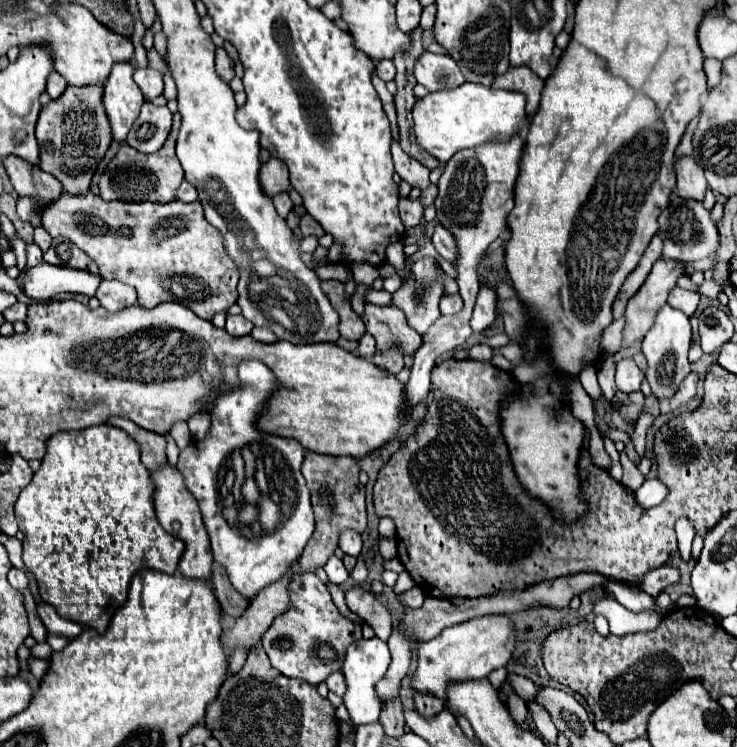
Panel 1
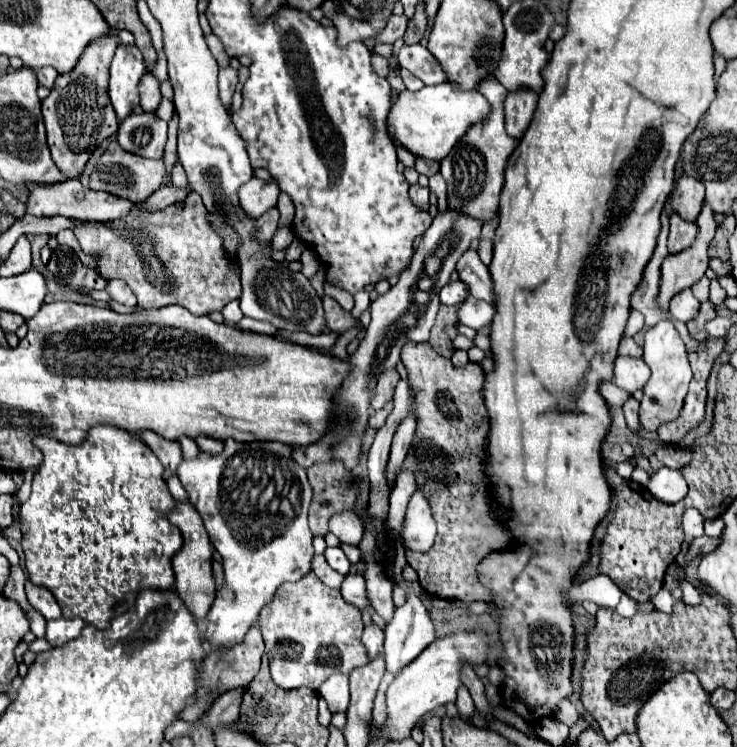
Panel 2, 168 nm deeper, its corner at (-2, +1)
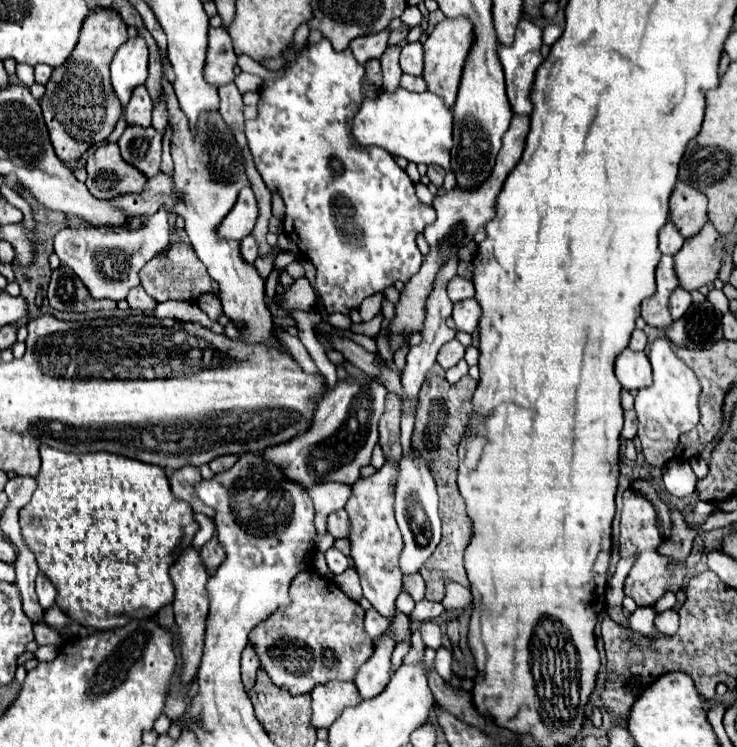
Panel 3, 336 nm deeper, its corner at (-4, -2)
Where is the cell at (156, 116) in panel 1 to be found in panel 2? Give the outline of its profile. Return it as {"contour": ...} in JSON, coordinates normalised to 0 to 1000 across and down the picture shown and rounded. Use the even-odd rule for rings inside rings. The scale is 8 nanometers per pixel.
{"contour":[[[178,151],[164,162],[159,189],[175,205],[216,213],[227,191],[227,162],[210,151]]]}

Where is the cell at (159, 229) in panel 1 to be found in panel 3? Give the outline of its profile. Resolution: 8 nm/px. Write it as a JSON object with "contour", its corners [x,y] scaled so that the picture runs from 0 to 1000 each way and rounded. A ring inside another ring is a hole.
{"contour":[[[251,327],[229,329],[218,340],[213,340],[205,351],[197,353],[197,359],[191,361],[189,369],[191,369],[194,386],[213,404],[224,404],[224,402],[267,402],[275,394],[294,394],[294,378],[286,375],[286,369],[281,367],[278,353]]]}

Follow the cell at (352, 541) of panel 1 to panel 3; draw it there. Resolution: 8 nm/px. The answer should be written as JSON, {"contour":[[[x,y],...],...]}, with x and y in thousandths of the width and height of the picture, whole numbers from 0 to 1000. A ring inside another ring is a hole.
{"contour":[[[457,683],[457,685],[446,688],[444,710],[452,715],[452,720],[474,718],[474,691],[471,691],[471,685],[468,683]]]}

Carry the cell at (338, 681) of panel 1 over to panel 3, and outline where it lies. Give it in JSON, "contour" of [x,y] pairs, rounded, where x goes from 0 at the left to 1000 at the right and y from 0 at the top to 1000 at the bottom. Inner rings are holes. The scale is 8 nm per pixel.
{"contour":[[[446,910],[444,916],[433,916],[422,926],[422,969],[427,975],[446,975],[465,953],[465,948],[476,942],[487,942],[493,934],[479,913]]]}

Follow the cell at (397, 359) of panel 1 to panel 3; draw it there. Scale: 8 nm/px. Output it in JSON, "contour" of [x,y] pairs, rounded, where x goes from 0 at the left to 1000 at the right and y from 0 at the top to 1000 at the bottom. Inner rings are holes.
{"contour":[[[525,527],[522,538],[522,554],[514,565],[514,597],[522,608],[525,618],[541,618],[544,616],[544,592],[541,592],[541,541],[544,535],[536,527]]]}

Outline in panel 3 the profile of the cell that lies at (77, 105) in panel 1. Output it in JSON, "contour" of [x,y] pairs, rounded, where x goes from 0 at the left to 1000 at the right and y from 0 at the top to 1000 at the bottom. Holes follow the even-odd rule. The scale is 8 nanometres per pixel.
{"contour":[[[121,13],[102,70],[96,70],[91,86],[72,91],[69,107],[61,112],[64,120],[56,131],[56,145],[72,198],[85,217],[104,214],[121,195],[140,190],[164,158],[167,142],[151,118],[148,88],[156,70],[170,56],[172,32],[167,32],[167,24],[159,16]]]}

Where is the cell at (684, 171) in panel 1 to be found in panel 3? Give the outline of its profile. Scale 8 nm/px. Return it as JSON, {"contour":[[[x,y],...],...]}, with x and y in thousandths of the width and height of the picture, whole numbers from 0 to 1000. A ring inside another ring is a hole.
{"contour":[[[919,244],[908,268],[908,292],[932,321],[959,297],[959,262],[929,244]]]}

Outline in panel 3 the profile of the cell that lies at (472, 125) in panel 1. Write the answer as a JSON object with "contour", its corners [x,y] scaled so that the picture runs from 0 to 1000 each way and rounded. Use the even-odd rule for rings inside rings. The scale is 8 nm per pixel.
{"contour":[[[539,118],[536,123],[514,123],[514,129],[493,137],[493,142],[487,145],[487,150],[479,158],[479,171],[476,179],[482,182],[482,187],[490,195],[514,195],[522,198],[525,203],[531,203],[533,209],[547,209],[555,217],[563,220],[593,220],[604,228],[609,228],[612,220],[612,203],[609,198],[615,195],[612,187],[612,171],[615,171],[615,150],[612,145],[607,145],[601,139],[601,131],[596,131],[593,126],[585,123],[555,123],[550,118]]]}

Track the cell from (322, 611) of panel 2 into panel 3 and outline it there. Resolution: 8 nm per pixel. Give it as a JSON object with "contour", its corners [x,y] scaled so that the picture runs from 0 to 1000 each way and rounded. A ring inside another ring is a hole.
{"contour":[[[427,763],[406,766],[392,798],[392,811],[376,814],[338,849],[365,908],[395,929],[422,926],[444,910],[479,910],[487,892],[506,876],[506,859],[493,843],[495,817]]]}

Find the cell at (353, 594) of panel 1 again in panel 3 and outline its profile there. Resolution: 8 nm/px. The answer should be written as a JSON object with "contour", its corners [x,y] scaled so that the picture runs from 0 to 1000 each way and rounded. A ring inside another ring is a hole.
{"contour":[[[471,760],[465,768],[452,771],[452,779],[460,782],[460,787],[463,787],[476,803],[487,803],[487,801],[490,801],[490,782],[487,782],[487,768],[482,766],[482,760]]]}

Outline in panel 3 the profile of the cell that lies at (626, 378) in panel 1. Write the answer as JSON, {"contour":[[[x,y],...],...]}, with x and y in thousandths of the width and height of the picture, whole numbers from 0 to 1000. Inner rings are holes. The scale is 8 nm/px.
{"contour":[[[848,466],[834,485],[834,503],[848,522],[867,522],[883,517],[886,498],[875,471]]]}

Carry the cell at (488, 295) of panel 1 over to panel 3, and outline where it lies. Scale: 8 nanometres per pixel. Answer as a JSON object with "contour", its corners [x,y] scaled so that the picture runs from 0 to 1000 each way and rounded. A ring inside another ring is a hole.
{"contour":[[[636,399],[636,402],[626,402],[626,404],[617,404],[615,407],[615,428],[620,434],[620,442],[628,442],[628,444],[642,444],[650,434],[650,423],[653,423],[653,412],[647,407],[645,399]]]}

